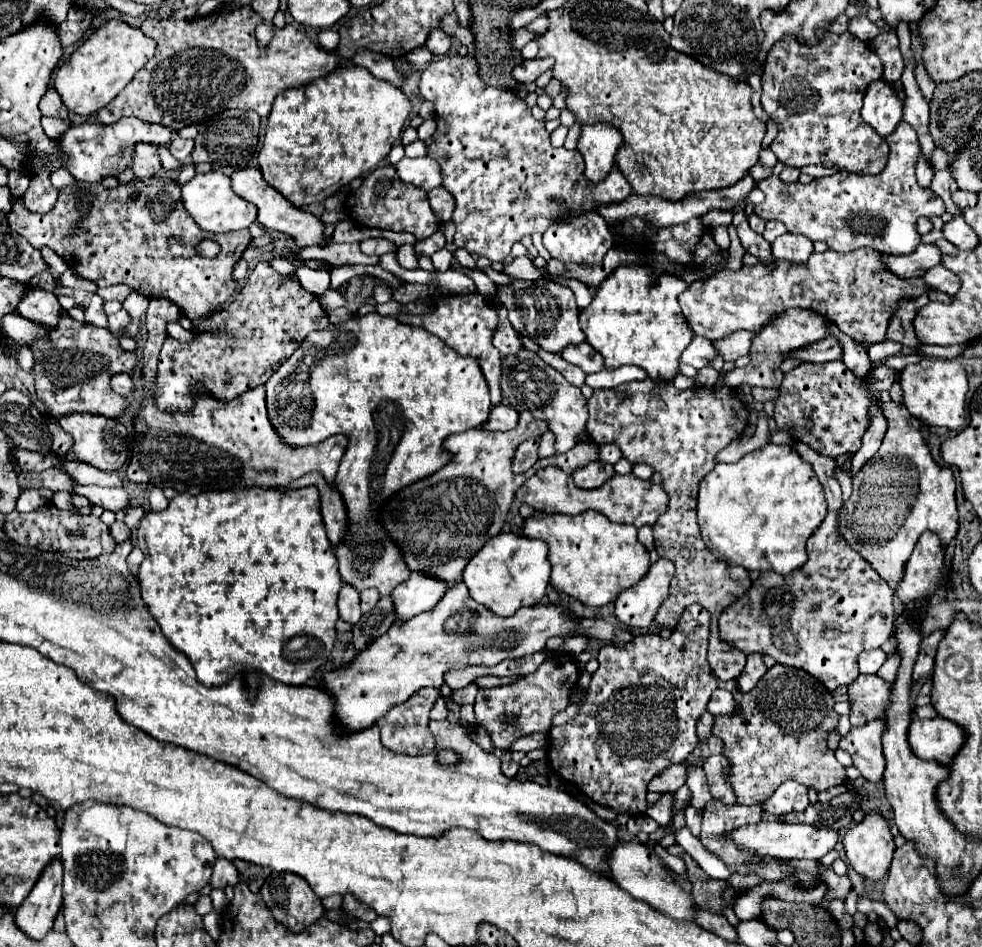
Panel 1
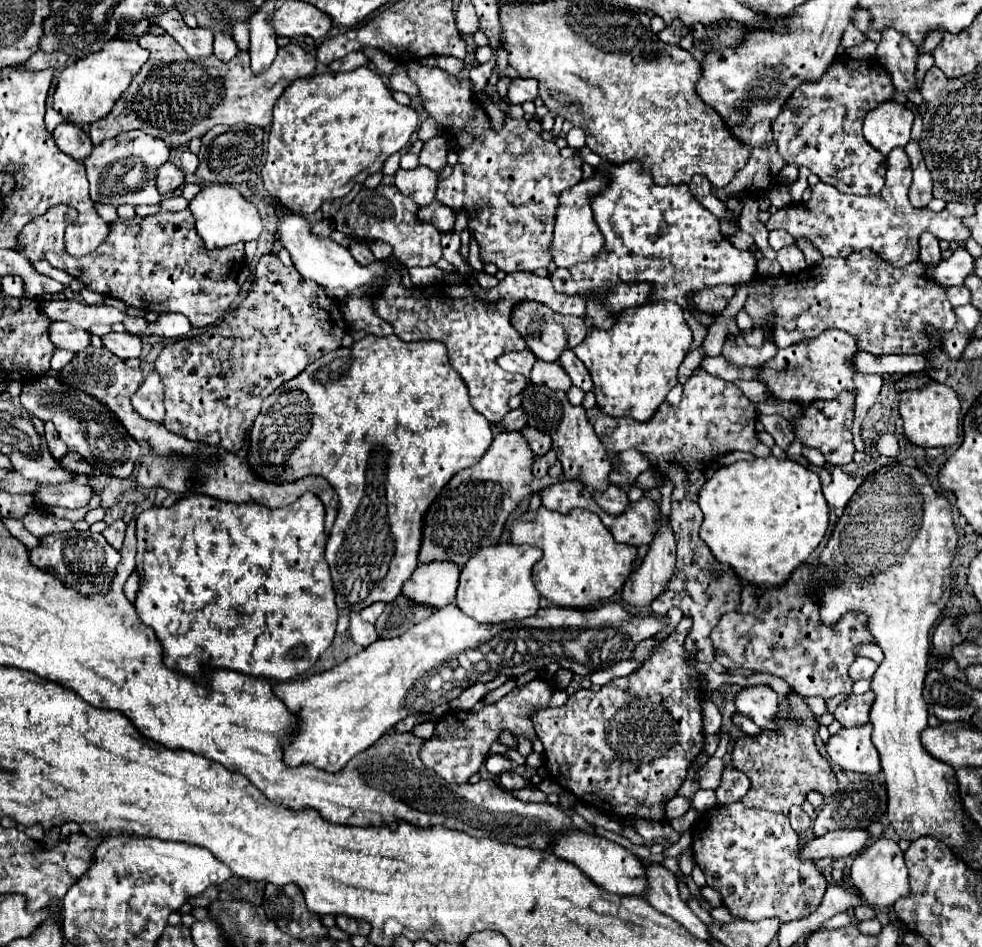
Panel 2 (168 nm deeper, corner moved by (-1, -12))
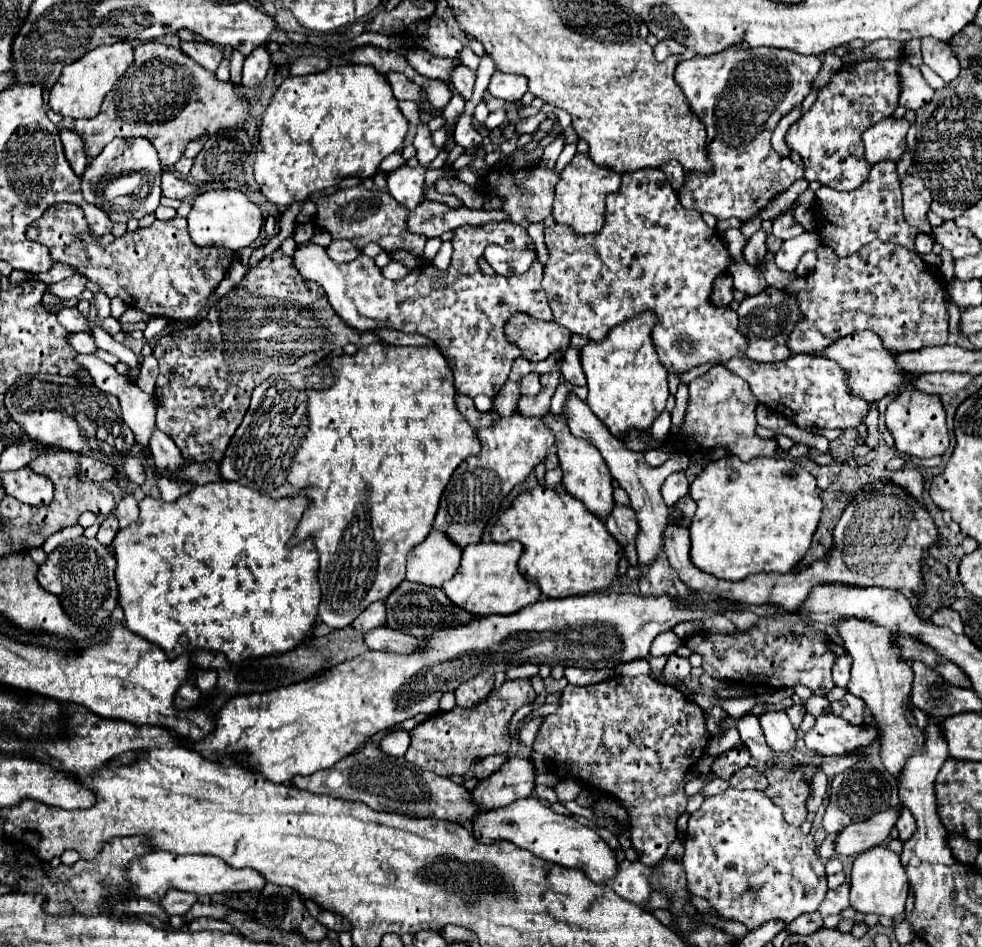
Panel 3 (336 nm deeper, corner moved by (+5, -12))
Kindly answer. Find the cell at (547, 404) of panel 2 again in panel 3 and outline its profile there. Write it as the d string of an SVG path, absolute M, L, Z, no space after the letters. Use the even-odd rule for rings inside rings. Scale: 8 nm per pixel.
M548 413L546 417L546 423L550 423L550 429L554 431L554 437L558 439L558 445L556 445L556 451L558 451L558 459L560 459L560 467L564 471L564 479L562 479L562 485L566 487L566 491L570 491L574 497L582 499L582 503L586 505L586 509L596 515L598 519L606 519L612 509L614 509L614 497L612 497L612 475L602 459L602 455L598 453L598 449L574 435L570 435L570 429L566 427L566 419L562 415L554 417L552 413Z

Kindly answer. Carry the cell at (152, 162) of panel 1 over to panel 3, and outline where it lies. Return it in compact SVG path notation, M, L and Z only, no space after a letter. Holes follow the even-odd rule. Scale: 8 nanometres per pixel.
M164 173L162 175L162 195L170 197L170 199L186 199L198 193L198 185L192 185L186 179L180 179L172 173Z

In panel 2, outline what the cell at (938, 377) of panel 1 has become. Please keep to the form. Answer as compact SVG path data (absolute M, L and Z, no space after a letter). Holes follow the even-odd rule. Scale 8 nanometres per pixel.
M938 381L924 385L922 389L900 393L900 417L904 419L904 435L918 447L950 447L958 441L958 415L960 395Z

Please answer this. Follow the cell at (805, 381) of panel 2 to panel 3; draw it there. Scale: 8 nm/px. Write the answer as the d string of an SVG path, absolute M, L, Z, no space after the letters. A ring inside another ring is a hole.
M858 331L846 339L840 339L838 343L822 351L822 357L842 363L844 371L848 371L850 375L850 389L854 391L854 395L862 395L862 399L866 401L880 401L886 395L898 395L906 387L906 383L914 379L912 373L896 367L896 353L888 351L874 331Z

